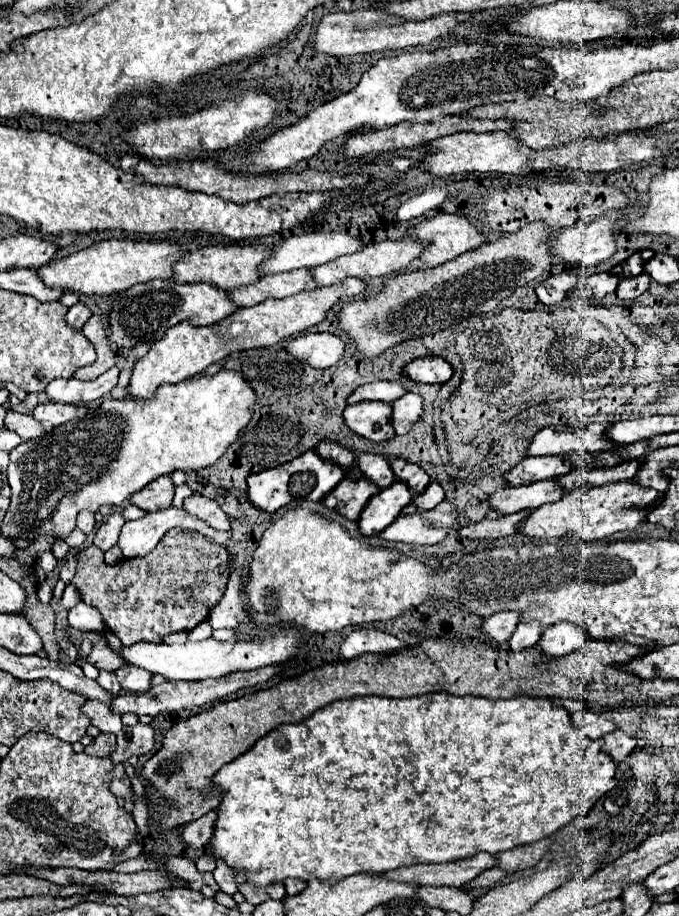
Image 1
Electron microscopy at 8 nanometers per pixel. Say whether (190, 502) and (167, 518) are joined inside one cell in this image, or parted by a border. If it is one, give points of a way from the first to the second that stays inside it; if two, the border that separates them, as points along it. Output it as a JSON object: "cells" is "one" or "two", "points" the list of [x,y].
{"cells":"two","points":[[182,508],[189,515],[204,521],[209,527],[229,532]]}

